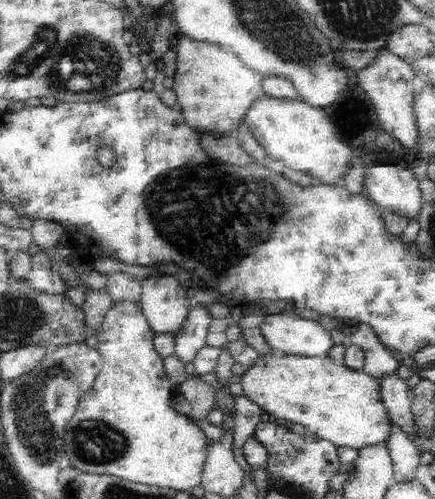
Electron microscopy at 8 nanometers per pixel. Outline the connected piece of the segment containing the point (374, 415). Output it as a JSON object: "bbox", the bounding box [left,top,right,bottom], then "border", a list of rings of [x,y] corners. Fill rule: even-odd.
{"bbox":[240,352,392,449],"border":[[[276,352],[261,355],[253,367],[249,367],[240,381],[243,395],[263,408],[273,419],[287,419],[300,423],[319,439],[335,446],[349,449],[365,449],[370,446],[387,444],[392,437],[391,418],[387,413],[382,398],[382,381],[365,373],[362,369],[351,369],[345,365],[337,365],[324,357],[287,356]]]}

